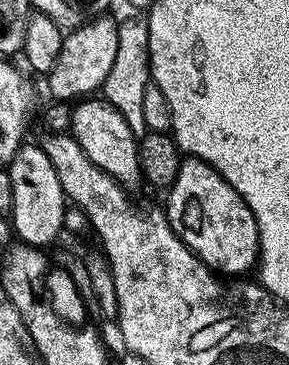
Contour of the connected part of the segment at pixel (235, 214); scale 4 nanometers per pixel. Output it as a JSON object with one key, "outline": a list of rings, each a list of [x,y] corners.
{"outline":[[[181,160],[174,183],[166,190],[166,197],[170,227],[175,229],[180,242],[196,254],[203,265],[232,279],[247,274],[244,272],[257,264],[260,236],[256,217],[242,195],[238,195],[238,191],[234,191],[234,187],[230,187],[230,183],[226,183],[226,179],[222,179],[222,175],[218,175],[206,162]]]}

